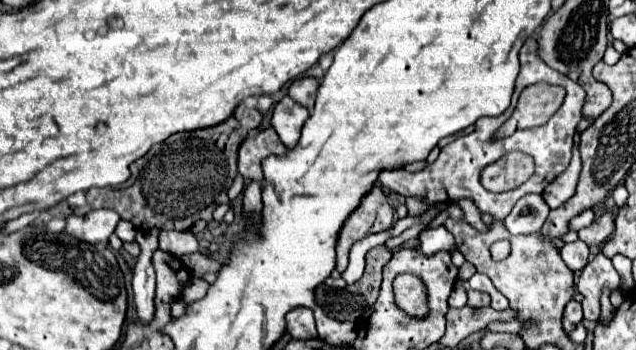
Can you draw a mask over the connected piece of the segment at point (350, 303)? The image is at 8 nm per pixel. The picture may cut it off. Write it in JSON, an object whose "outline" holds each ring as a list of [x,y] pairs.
{"outline":[[[378,245],[368,251],[368,257],[376,259],[366,259],[366,271],[354,285],[346,285],[344,289],[320,285],[316,289],[316,301],[330,319],[358,321],[366,313],[366,309],[374,305],[380,291],[382,267],[392,257],[392,251],[386,249],[386,245]]]}

